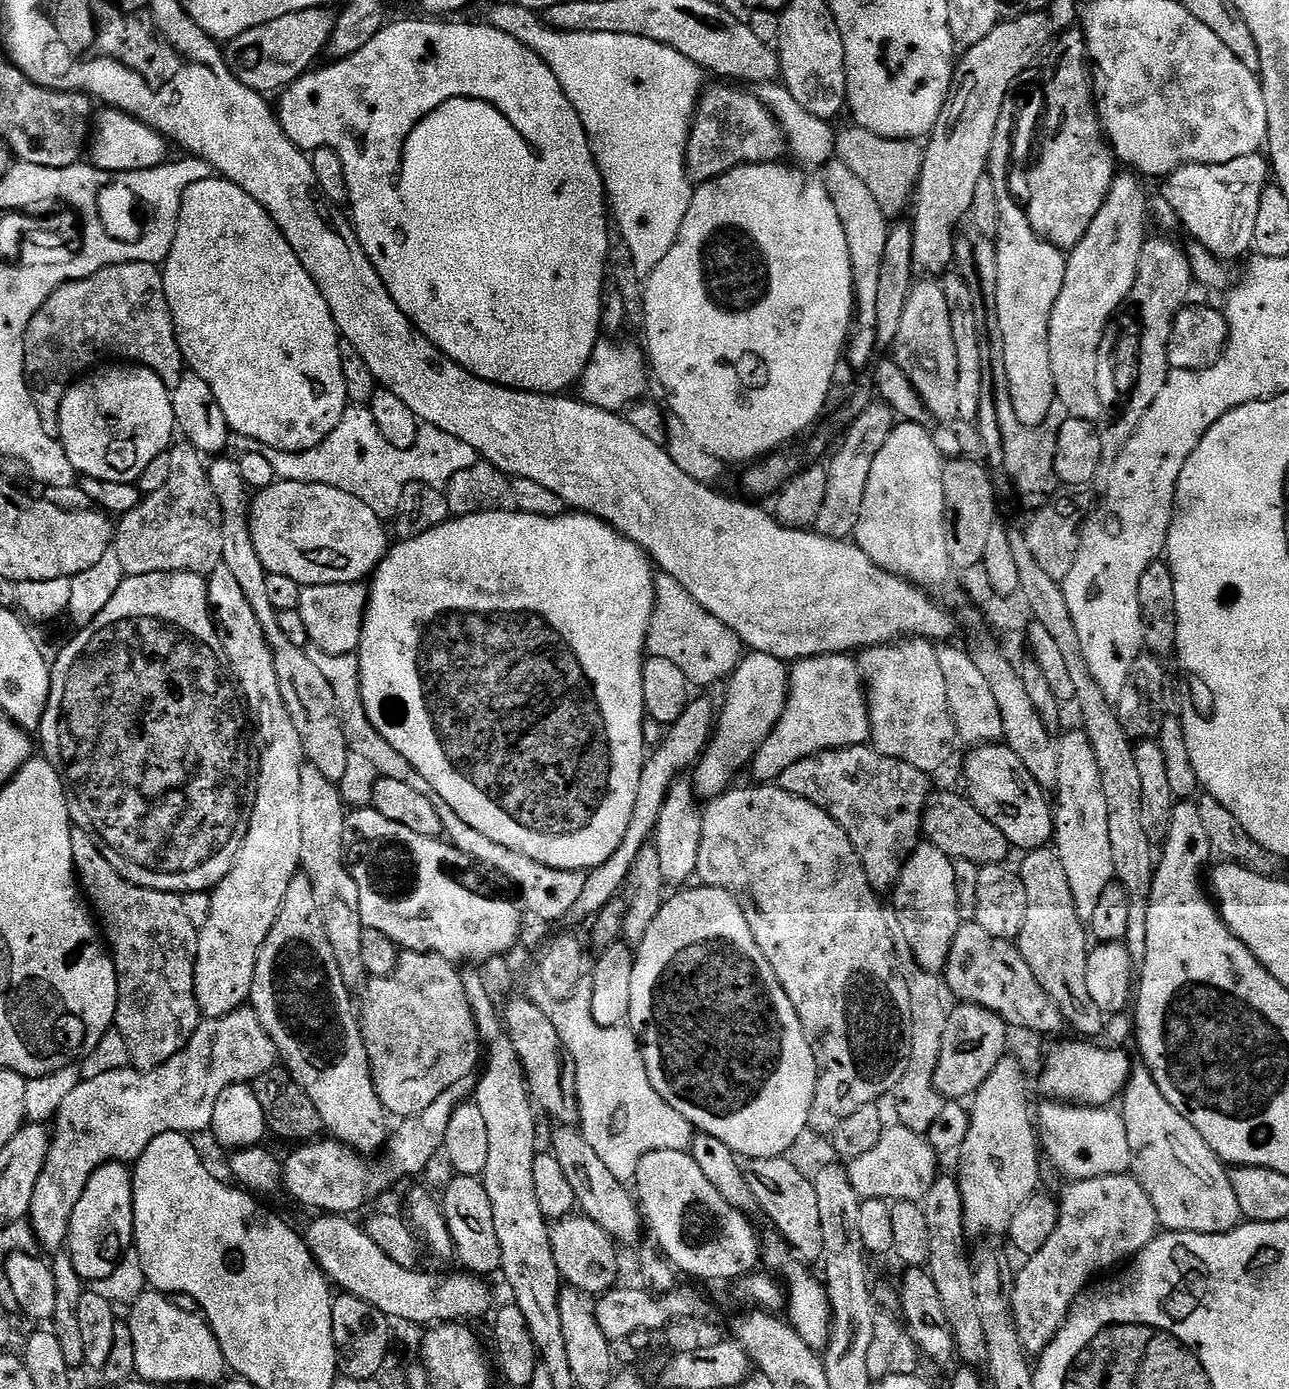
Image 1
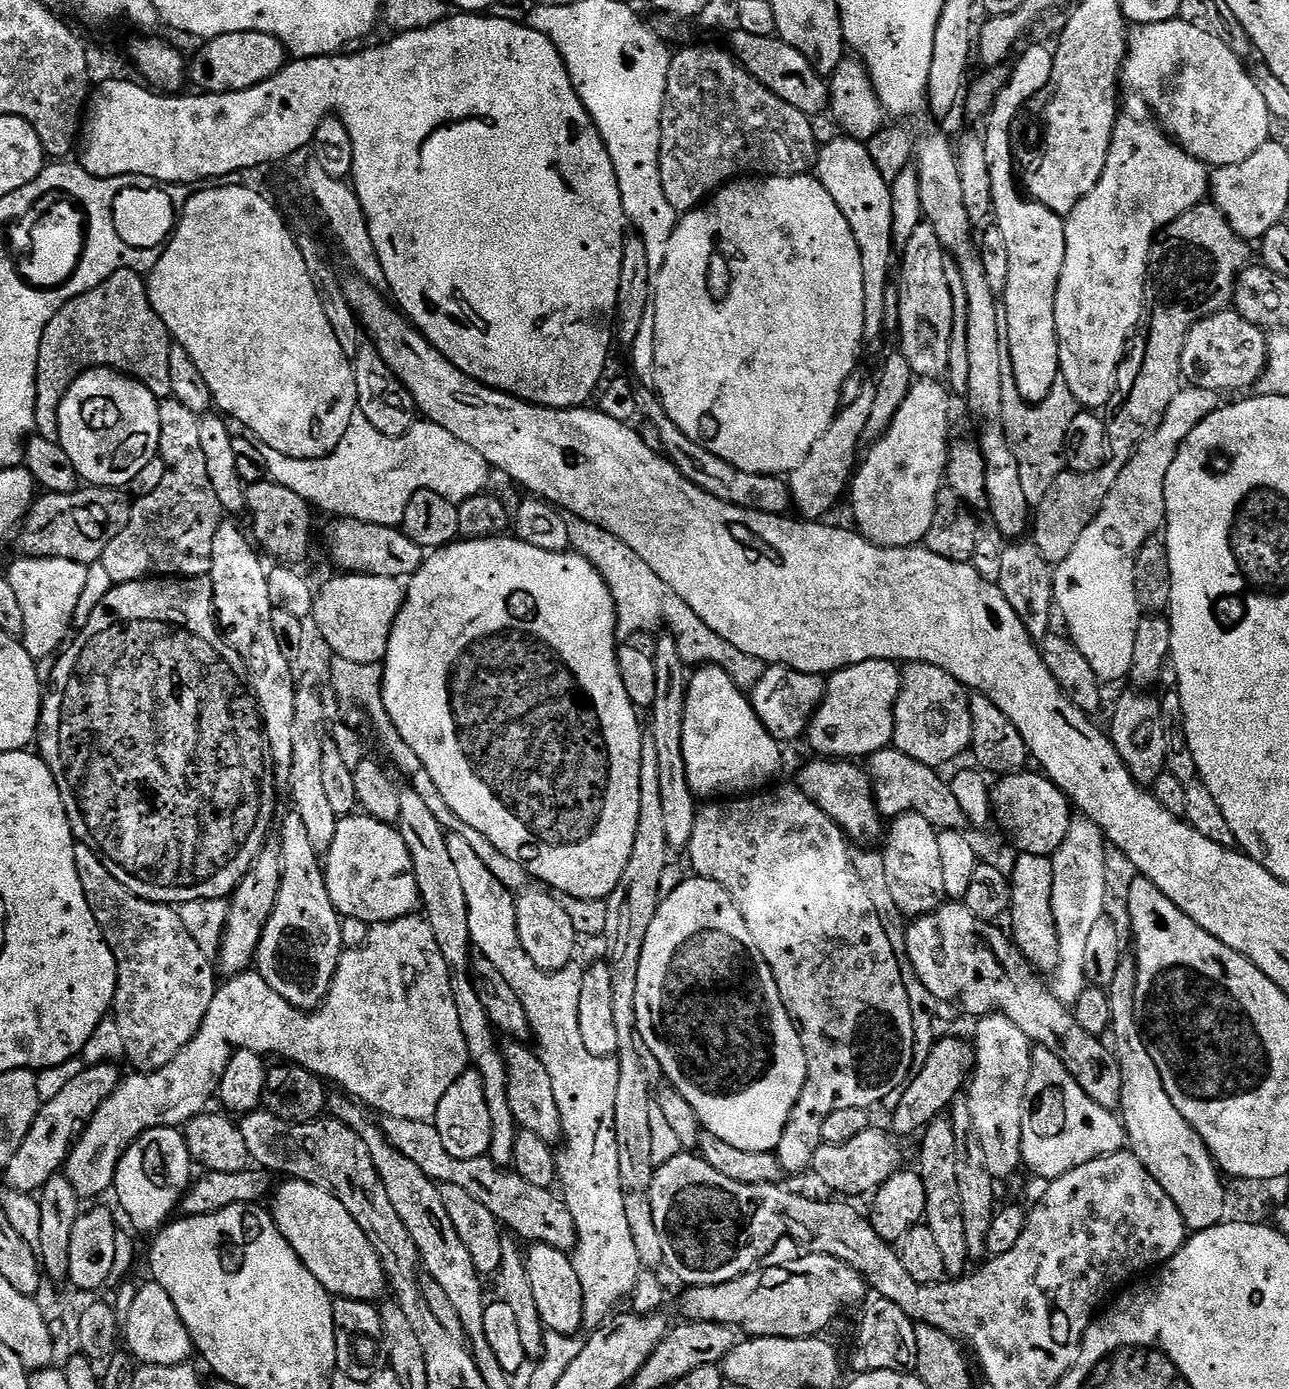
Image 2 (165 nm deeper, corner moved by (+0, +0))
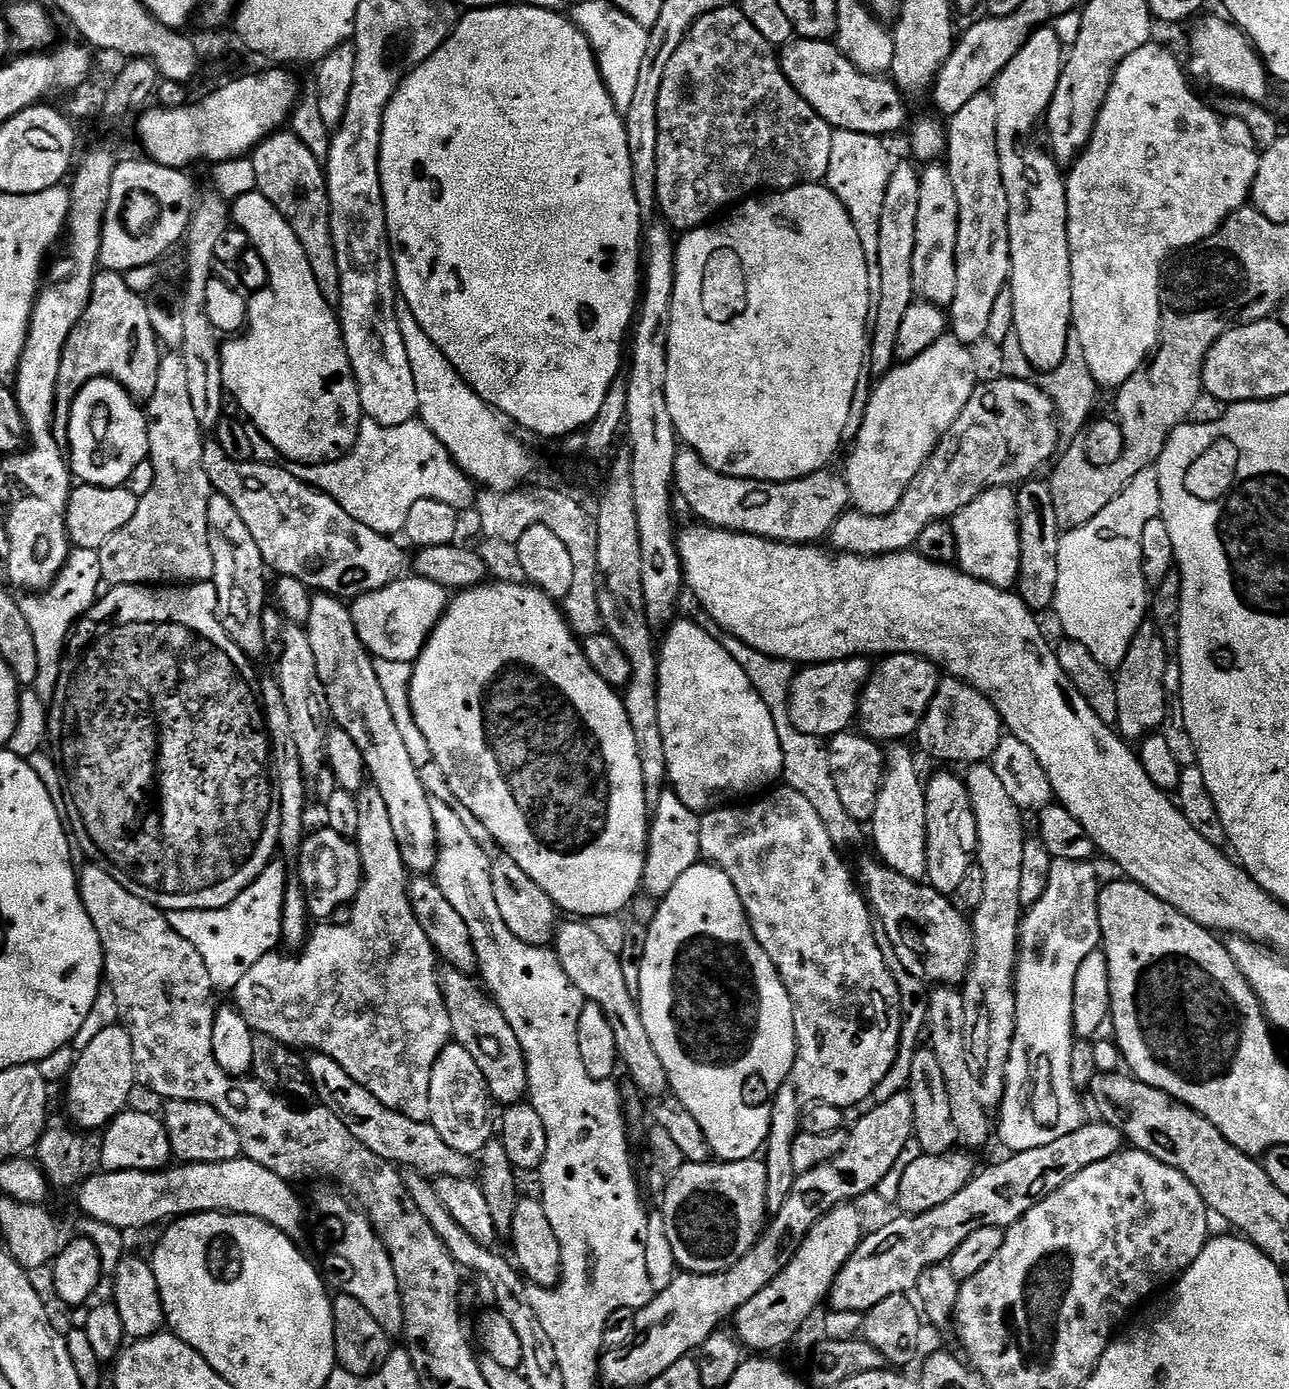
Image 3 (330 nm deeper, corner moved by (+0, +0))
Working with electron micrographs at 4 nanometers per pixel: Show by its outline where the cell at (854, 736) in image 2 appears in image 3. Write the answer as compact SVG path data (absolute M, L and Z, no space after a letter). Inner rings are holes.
M898 652L894 656L883 657L883 659L873 667L872 674L869 676L867 684L864 685L863 692L860 694L860 704L858 707L858 728L860 724L859 731L863 733L863 735L867 736L869 740L875 740L877 742L885 742L884 740L888 740L887 742L904 742L909 739L907 736L915 737L920 731L920 724L924 721L924 715L930 706L930 702L936 696L938 689L940 689L941 679L941 669L937 667L937 665L929 662L924 656L916 656L912 652Z

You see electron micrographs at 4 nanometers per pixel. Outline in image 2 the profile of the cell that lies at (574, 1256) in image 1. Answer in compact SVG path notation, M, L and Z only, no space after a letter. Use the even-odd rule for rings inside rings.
M385 1116L379 1121L379 1125L390 1146L406 1154L406 1158L410 1158L410 1162L414 1162L414 1166L418 1166L422 1174L440 1184L462 1186L462 1190L466 1190L470 1198L478 1198L478 1202L482 1202L482 1206L486 1206L486 1210L490 1210L490 1214L494 1214L494 1218L512 1236L524 1242L528 1240L532 1244L554 1246L562 1252L571 1253L575 1249L574 1218L563 1199L557 1193L555 1196L552 1188L530 1186L530 1182L526 1182L526 1178L522 1178L515 1170L505 1170L496 1164L491 1155L463 1160L446 1154L435 1123Z

